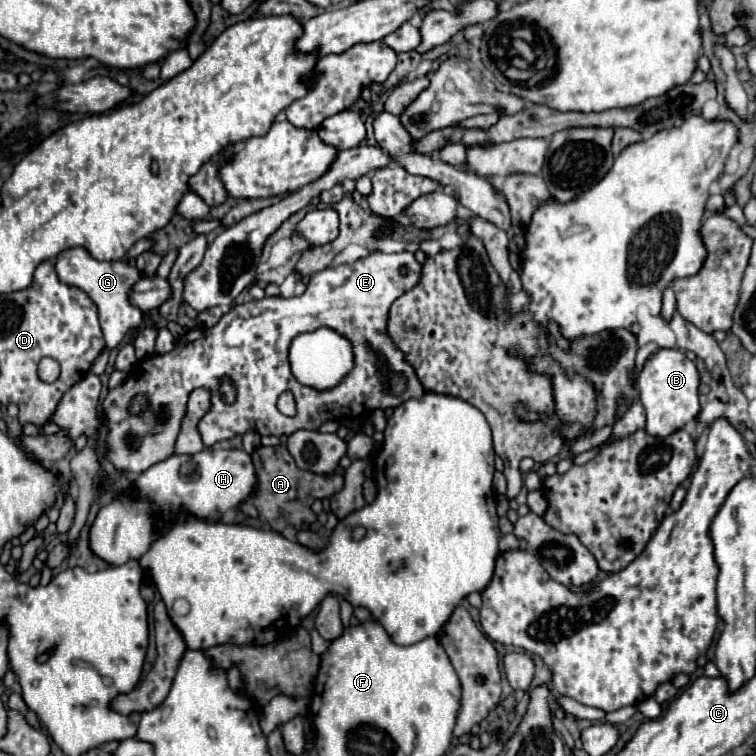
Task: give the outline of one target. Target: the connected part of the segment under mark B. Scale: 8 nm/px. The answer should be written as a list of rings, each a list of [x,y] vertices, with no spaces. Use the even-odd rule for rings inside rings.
[[[659,350],[653,354],[645,368],[641,370],[641,376],[637,380],[639,388],[639,402],[643,404],[647,412],[647,424],[645,430],[653,436],[667,438],[673,432],[681,430],[685,424],[693,422],[699,414],[699,372],[697,366],[685,356],[683,350]]]

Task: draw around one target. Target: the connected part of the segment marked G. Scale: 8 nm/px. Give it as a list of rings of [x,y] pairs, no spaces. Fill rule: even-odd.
[[[69,248],[57,256],[55,270],[57,270],[57,276],[61,282],[81,288],[97,304],[101,330],[103,330],[109,350],[117,348],[131,328],[143,326],[143,312],[129,302],[129,292],[131,292],[133,284],[137,284],[141,280],[141,272],[135,266],[129,266],[125,260],[99,262],[85,248]]]

